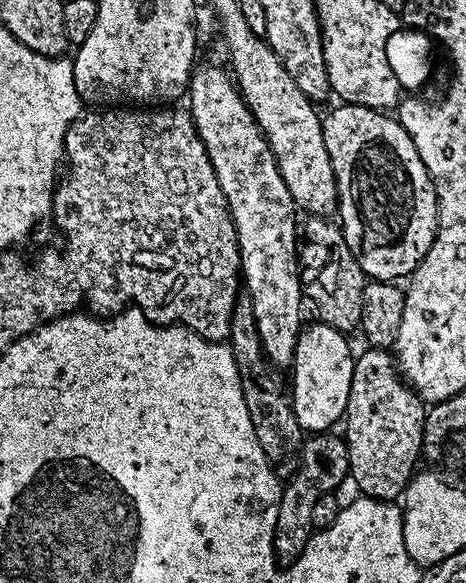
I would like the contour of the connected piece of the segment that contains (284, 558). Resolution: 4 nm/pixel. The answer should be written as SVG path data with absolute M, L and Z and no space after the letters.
M315 433L304 438L302 451L299 452L299 467L291 479L286 480L279 497L277 509L277 525L275 526L275 540L273 549L275 558L280 564L290 565L297 561L297 557L311 540L313 528L313 505L317 505L317 497L330 495L348 478L347 445L335 433Z

